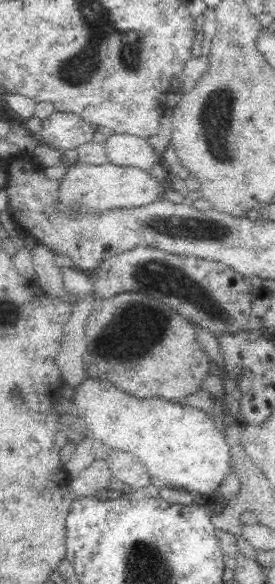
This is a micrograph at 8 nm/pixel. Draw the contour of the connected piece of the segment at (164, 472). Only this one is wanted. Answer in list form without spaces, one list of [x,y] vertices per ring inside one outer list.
[[[85,378],[85,382],[69,390],[79,392],[75,404],[79,404],[79,412],[83,412],[83,420],[91,432],[103,444],[135,454],[151,476],[167,480],[173,486],[185,486],[185,490],[195,490],[198,494],[211,494],[233,471],[226,437],[215,421],[199,408],[181,406],[183,402],[169,402],[161,397],[135,400],[103,380]]]

